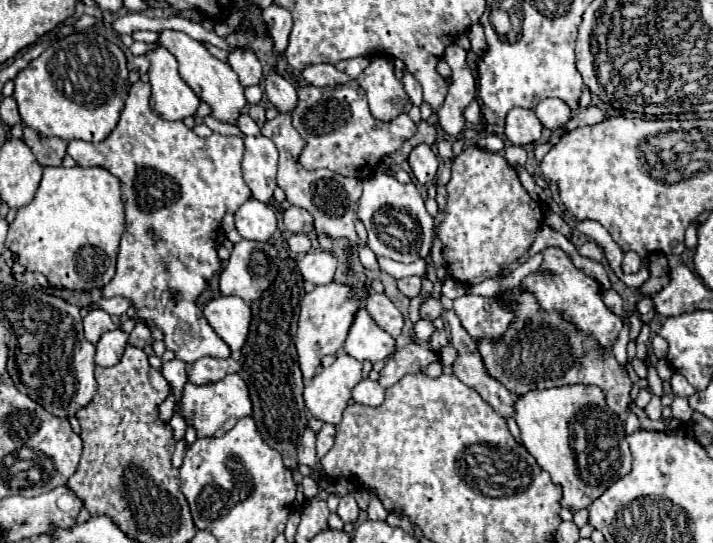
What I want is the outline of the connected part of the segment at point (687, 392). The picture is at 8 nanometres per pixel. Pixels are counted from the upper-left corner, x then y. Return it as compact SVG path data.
M674 373L670 377L670 385L672 385L672 391L674 395L680 395L680 397L690 397L694 393L694 387L684 379L684 375L680 373Z

